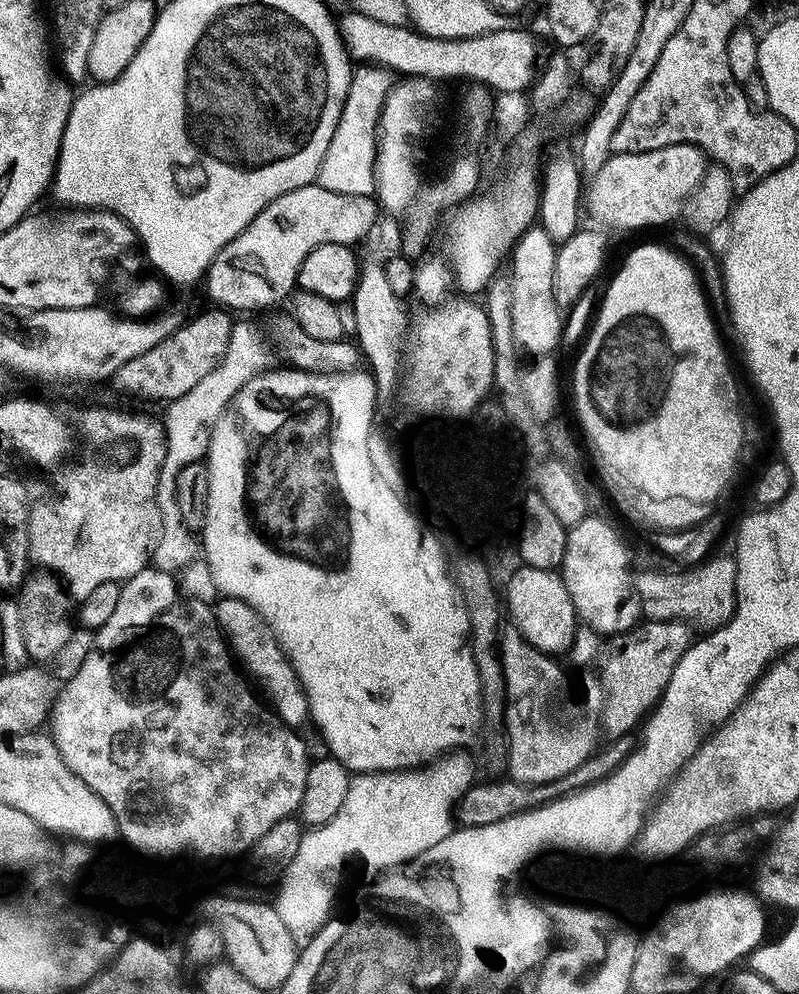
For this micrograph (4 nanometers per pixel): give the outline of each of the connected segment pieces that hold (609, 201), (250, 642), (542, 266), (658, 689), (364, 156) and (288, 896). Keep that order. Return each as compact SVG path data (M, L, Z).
M671 144L670 146L662 146L662 150L646 150L645 152L639 152L638 154L622 154L617 152L608 157L597 172L591 173L589 182L587 181L586 187L582 192L582 204L588 212L596 220L601 220L604 224L613 224L616 228L652 228L655 224L664 224L672 215L675 214L676 210L681 209L682 203L687 201L688 197L692 195L694 189L700 184L700 179L704 176L704 169L706 167L706 157L703 152L694 144Z
M221 599L215 605L214 611L216 622L220 625L235 659L243 665L246 672L248 667L247 675L253 681L256 679L264 687L263 695L270 701L280 721L289 726L300 726L304 719L307 721L310 716L308 699L302 690L300 679L292 669L292 664L284 657L284 652L280 649L280 644L270 626L244 600Z
M529 230L516 240L510 250L512 274L508 305L511 308L513 338L519 349L534 352L538 358L547 355L548 348L556 347L562 334L562 312L553 296L557 249L544 231Z
M646 620L636 625L628 632L615 633L601 645L601 655L598 661L598 679L604 697L600 711L600 726L609 737L617 738L631 733L632 728L643 721L660 700L660 695L670 682L670 674L674 674L674 666L686 654L694 639L693 629L682 620Z
M362 64L353 71L338 126L335 127L334 137L330 140L330 146L327 147L317 173L316 182L323 189L347 196L367 196L373 193L380 116L385 99L395 83L396 78L392 70L379 65Z
M457 750L422 768L408 768L405 772L361 772L352 776L350 790L346 790L346 798L338 814L334 814L330 822L317 828L308 828L301 835L298 854L294 854L294 862L290 862L288 871L284 873L279 885L280 893L274 899L278 918L282 918L286 930L290 930L297 945L303 946L312 940L314 934L318 934L321 926L333 915L332 903L348 872L368 875L368 878L379 877L389 870L399 869L415 861L454 831L456 804L460 801L460 795L474 783L472 764L464 755L463 751Z

